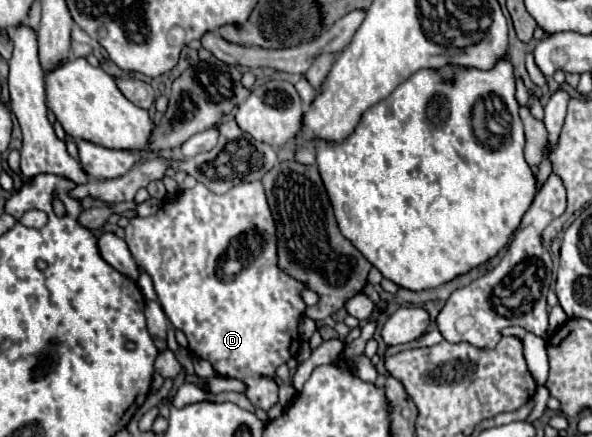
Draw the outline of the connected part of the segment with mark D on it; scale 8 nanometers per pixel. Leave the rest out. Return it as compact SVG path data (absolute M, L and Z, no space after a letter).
M259 180L247 182L233 186L233 190L221 196L197 184L191 190L179 192L175 200L165 200L155 214L131 218L125 228L125 242L137 266L151 276L167 318L177 330L185 332L191 355L209 360L221 376L247 382L245 394L255 408L269 410L277 404L279 388L273 376L275 368L285 364L299 350L301 338L297 326L305 312L305 302L301 300L305 284L289 278L289 274L277 266L275 222L263 184Z

